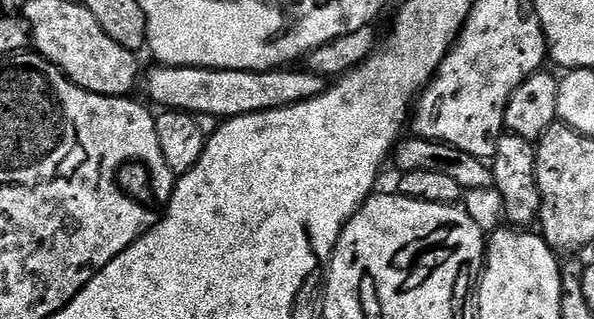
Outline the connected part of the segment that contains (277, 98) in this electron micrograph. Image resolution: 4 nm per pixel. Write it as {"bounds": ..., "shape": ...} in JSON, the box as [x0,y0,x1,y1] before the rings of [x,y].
{"bounds":[142,63,326,119],"shape":[[[156,63],[153,66],[153,69],[149,73],[147,70],[142,77],[142,89],[144,85],[144,93],[149,97],[147,100],[153,106],[179,109],[182,113],[199,115],[201,118],[227,119],[281,109],[287,105],[302,103],[306,99],[316,97],[326,88],[323,76],[310,73],[304,67],[238,71],[237,69],[203,69],[197,65]]]}

